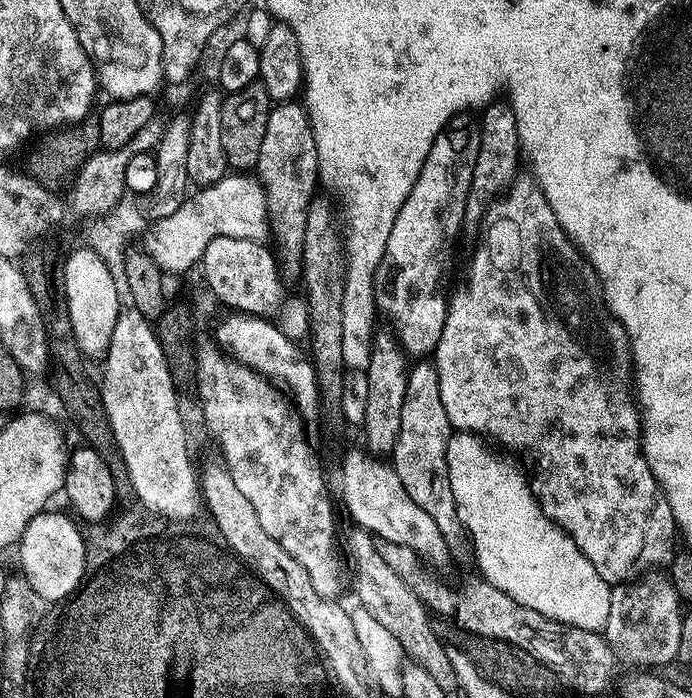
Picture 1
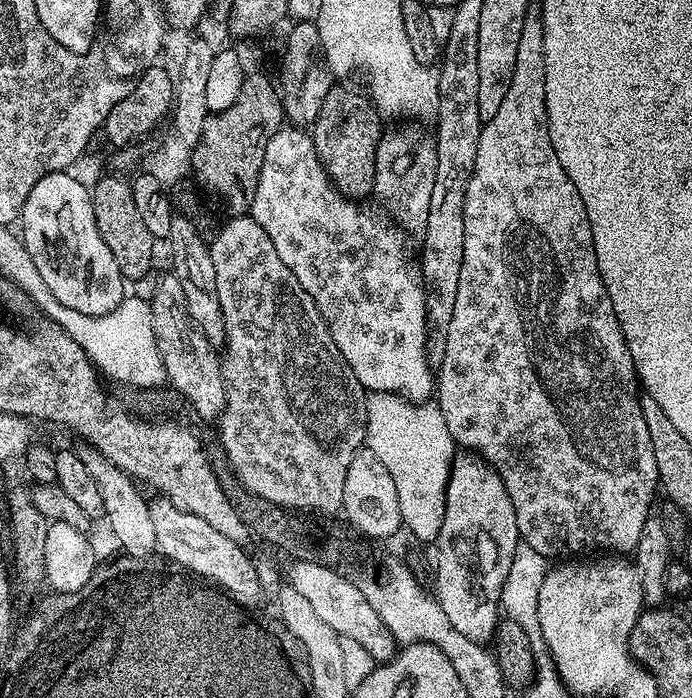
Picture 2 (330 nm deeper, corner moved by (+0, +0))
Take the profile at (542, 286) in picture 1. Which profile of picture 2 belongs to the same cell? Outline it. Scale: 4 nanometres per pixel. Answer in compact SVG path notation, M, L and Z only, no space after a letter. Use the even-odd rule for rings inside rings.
M536 6L529 7L522 22L510 90L506 90L506 98L502 98L498 114L483 121L480 129L478 154L474 158L474 170L470 174L464 199L464 241L462 270L458 274L458 298L454 298L454 316L450 318L444 332L444 357L438 365L434 392L437 397L440 395L438 407L442 410L444 424L453 440L461 449L479 457L503 482L506 494L510 494L510 502L514 506L521 541L531 551L546 558L584 558L595 553L592 552L595 548L600 554L635 553L638 538L642 538L642 526L646 526L650 518L651 512L648 511L652 508L652 499L658 496L660 475L658 465L654 463L654 446L650 446L646 420L642 418L636 364L630 358L630 350L600 277L598 258L594 254L594 234L586 218L584 203L578 190L574 190L574 182L570 182L566 170L562 170L562 162L558 162L558 154L554 154L554 146L550 142L546 114L544 17L541 9Z

